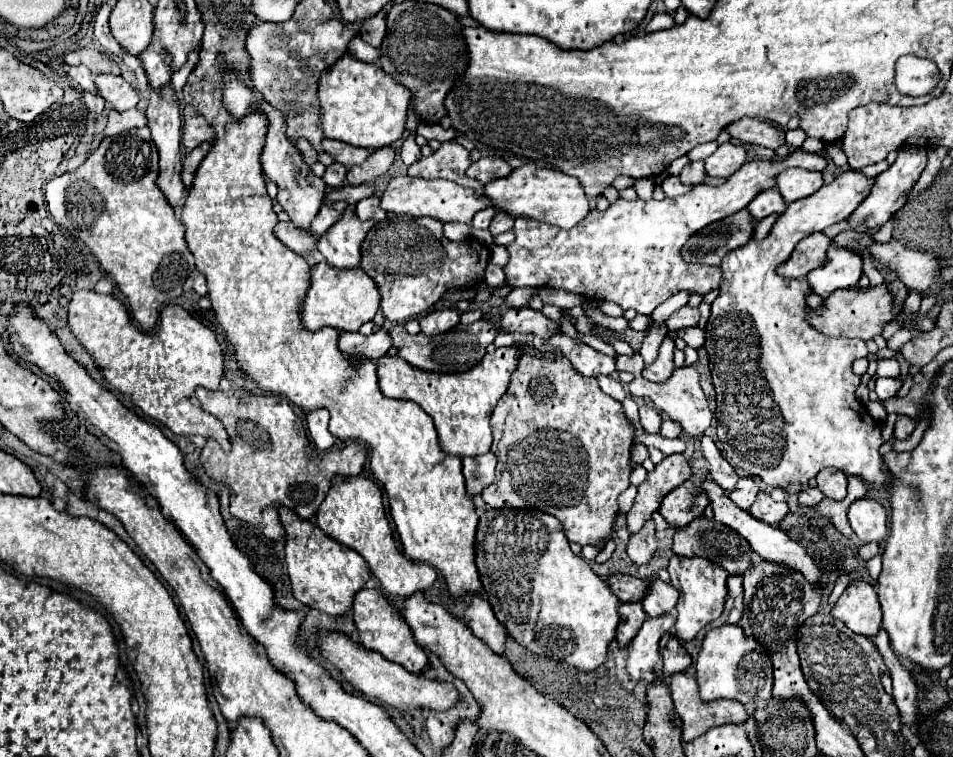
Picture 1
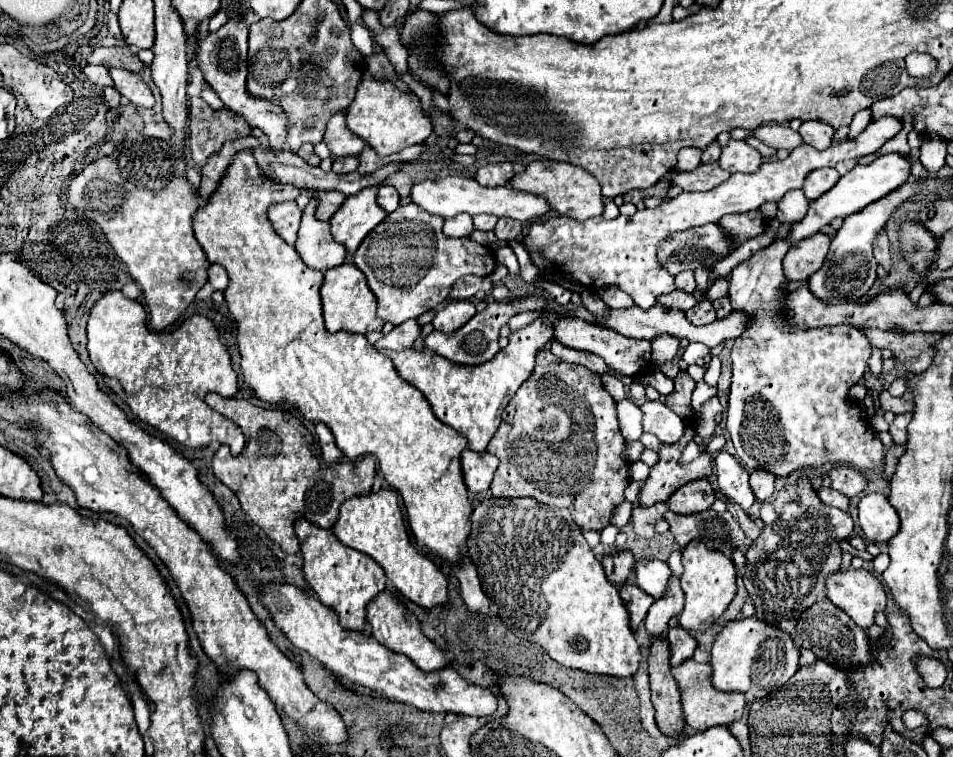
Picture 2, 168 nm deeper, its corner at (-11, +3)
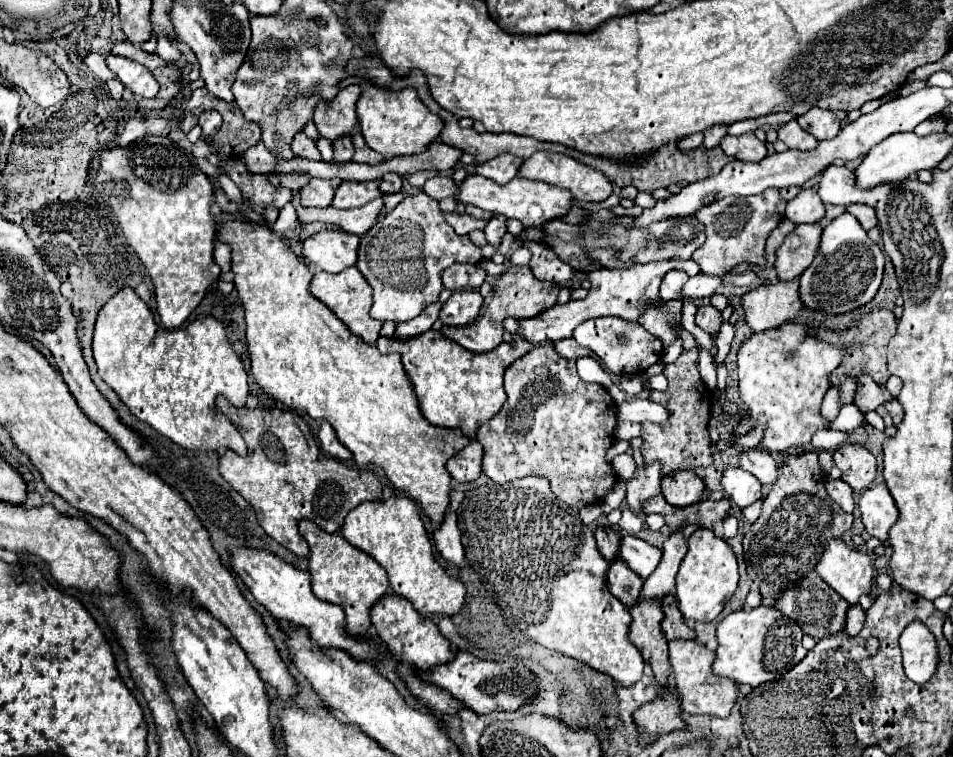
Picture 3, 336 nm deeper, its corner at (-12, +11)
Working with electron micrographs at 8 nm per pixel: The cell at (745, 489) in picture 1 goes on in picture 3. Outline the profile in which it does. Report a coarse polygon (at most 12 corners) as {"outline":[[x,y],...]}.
{"outline":[[746,450],[738,456],[742,470],[760,484],[778,476],[776,460],[764,450]]}

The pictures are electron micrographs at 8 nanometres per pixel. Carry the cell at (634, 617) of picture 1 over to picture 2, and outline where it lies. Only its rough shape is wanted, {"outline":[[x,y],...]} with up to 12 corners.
{"outline":[[635,584],[621,592],[623,604],[631,616],[631,630],[645,620],[655,600]]}

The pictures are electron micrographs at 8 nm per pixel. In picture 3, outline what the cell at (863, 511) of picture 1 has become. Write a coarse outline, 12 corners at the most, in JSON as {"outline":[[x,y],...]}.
{"outline":[[884,484],[858,500],[866,532],[886,542],[898,508]]}

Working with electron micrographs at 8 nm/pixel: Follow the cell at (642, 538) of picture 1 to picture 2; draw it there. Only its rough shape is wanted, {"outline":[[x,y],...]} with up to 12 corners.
{"outline":[[667,504],[633,510],[635,534],[653,540]]}

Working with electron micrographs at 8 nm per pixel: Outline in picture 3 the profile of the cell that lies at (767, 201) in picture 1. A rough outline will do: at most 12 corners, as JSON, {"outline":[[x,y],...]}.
{"outline":[[810,188],[786,206],[786,218],[794,224],[820,222],[824,204]]}

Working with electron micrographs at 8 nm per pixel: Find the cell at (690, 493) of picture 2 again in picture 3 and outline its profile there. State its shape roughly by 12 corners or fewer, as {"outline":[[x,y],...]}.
{"outline":[[692,470],[662,478],[662,494],[674,506],[696,504],[704,480]]}

